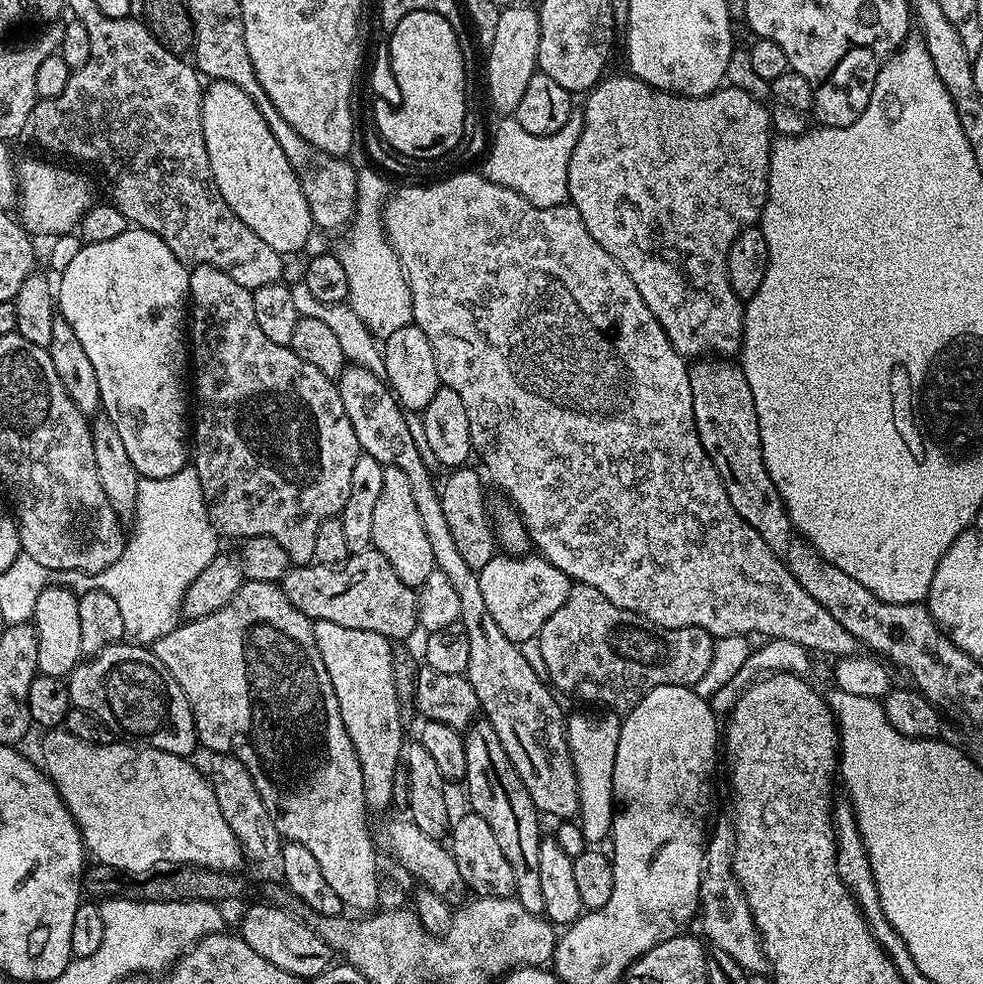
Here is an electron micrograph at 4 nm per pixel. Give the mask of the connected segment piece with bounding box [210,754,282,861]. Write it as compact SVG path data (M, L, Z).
M216 754L211 759L210 779L214 798L218 798L222 818L226 818L230 830L234 830L234 838L238 838L238 842L244 847L245 857L249 861L275 861L280 855L282 838L278 830L274 830L274 822L270 822L270 814L266 814L266 806L258 794L258 786L254 786L254 778L250 778L250 770L246 770L246 766L238 762L238 758L227 754Z

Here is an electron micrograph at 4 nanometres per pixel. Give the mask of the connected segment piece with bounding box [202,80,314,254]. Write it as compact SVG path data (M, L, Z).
M213 80L204 88L202 98L202 134L206 138L206 150L210 158L210 170L222 198L226 198L226 206L262 238L271 248L281 254L296 254L314 232L310 206L306 206L306 194L298 186L298 178L294 170L290 170L290 162L286 162L286 154L282 154L282 146L278 146L274 134L270 134L270 126L266 126L266 118L262 118L262 110L246 94L246 90L238 90L234 82Z

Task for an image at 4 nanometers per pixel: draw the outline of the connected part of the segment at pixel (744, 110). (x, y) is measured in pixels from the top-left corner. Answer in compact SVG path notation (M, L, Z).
M605 75L595 88L583 97L584 125L578 138L578 146L574 146L574 154L570 154L570 170L568 171L568 200L572 207L582 214L582 222L586 222L586 230L590 230L590 238L630 274L630 282L638 286L638 294L642 294L642 302L650 306L650 314L658 318L662 330L670 338L674 350L685 358L704 358L711 354L716 358L732 358L740 351L740 340L744 336L744 304L736 297L730 286L728 277L728 255L734 238L743 228L751 228L764 213L768 197L768 167L770 166L770 150L774 139L772 114L769 105L761 97L752 96L746 90L731 86L721 86L710 96L691 98L663 92L639 80L637 76Z

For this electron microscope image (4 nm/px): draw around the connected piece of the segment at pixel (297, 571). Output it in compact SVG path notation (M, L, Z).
M374 547L367 548L364 552L353 552L349 555L347 560L340 564L301 564L299 566L289 567L288 572L284 575L284 579L279 581L280 588L286 594L286 598L298 610L302 610L302 614L306 614L308 619L315 622L317 620L325 620L326 622L334 622L338 626L347 626L350 630L374 630L374 634L382 634L387 636L393 642L404 640L412 631L417 631L418 628L418 602L416 597L418 595L417 589L411 588L402 582L402 578L398 578L398 574L394 574L394 566L390 566L390 562L386 562L386 558L382 558L382 554Z

